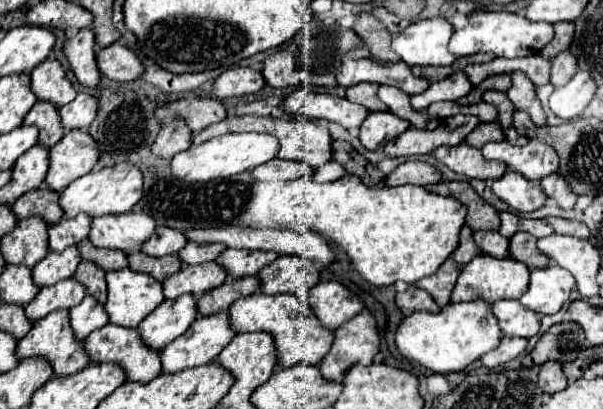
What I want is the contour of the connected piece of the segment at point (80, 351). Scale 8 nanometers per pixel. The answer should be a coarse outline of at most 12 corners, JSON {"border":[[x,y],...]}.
{"border":[[53,311],[19,341],[17,359],[49,359],[53,377],[87,367],[69,311]]}

